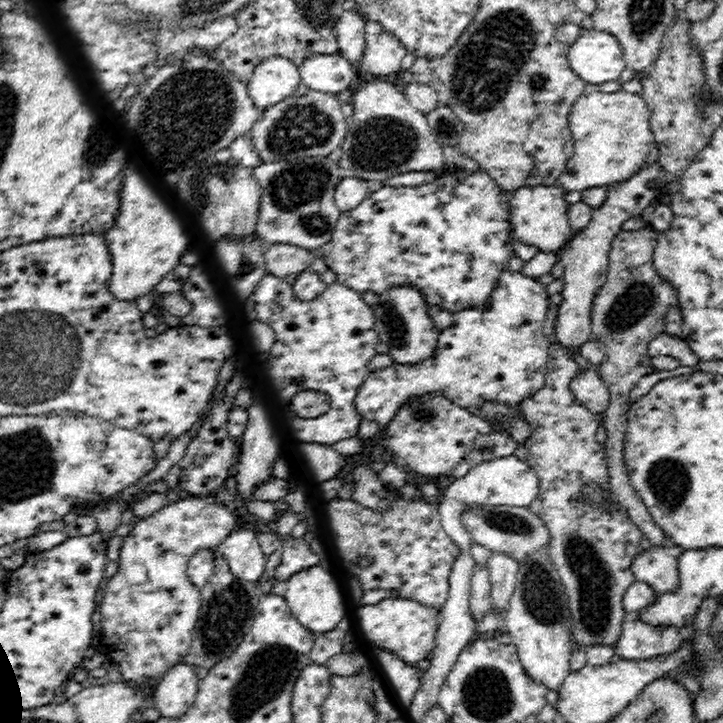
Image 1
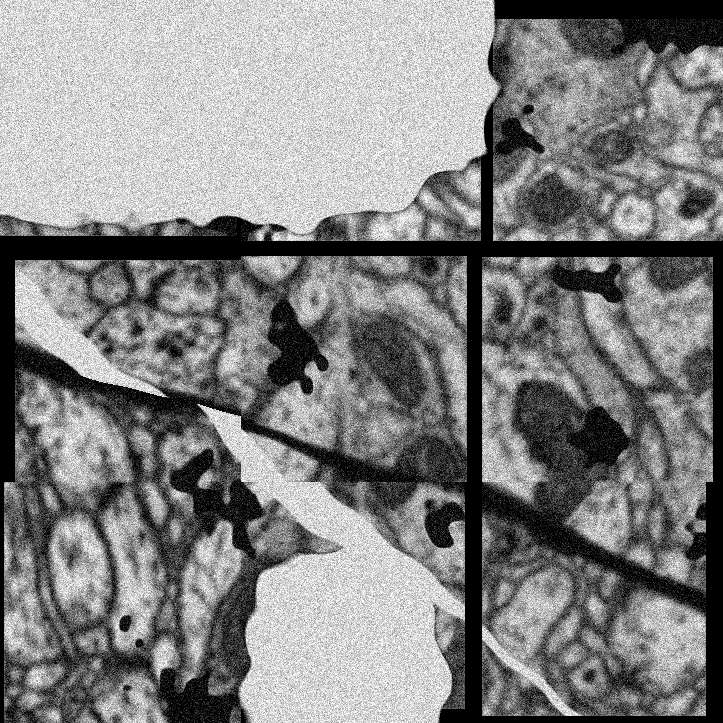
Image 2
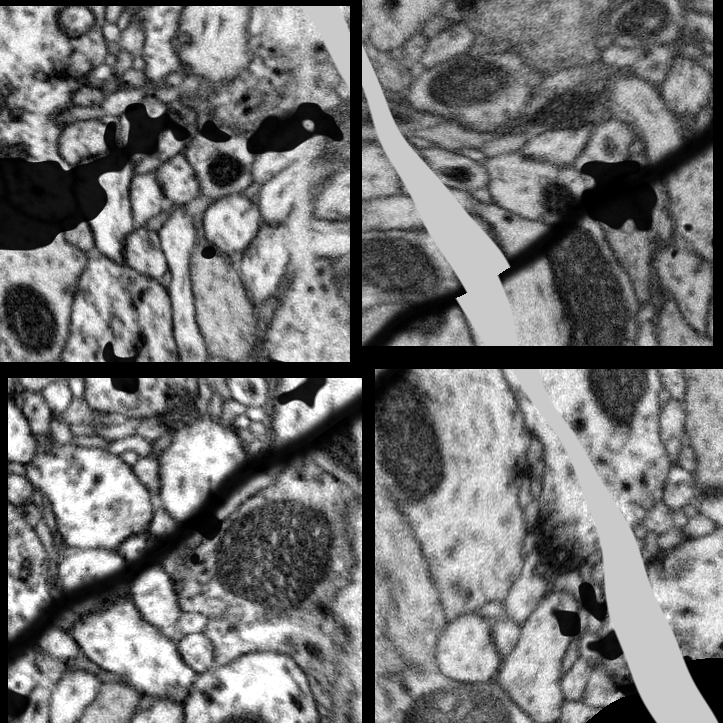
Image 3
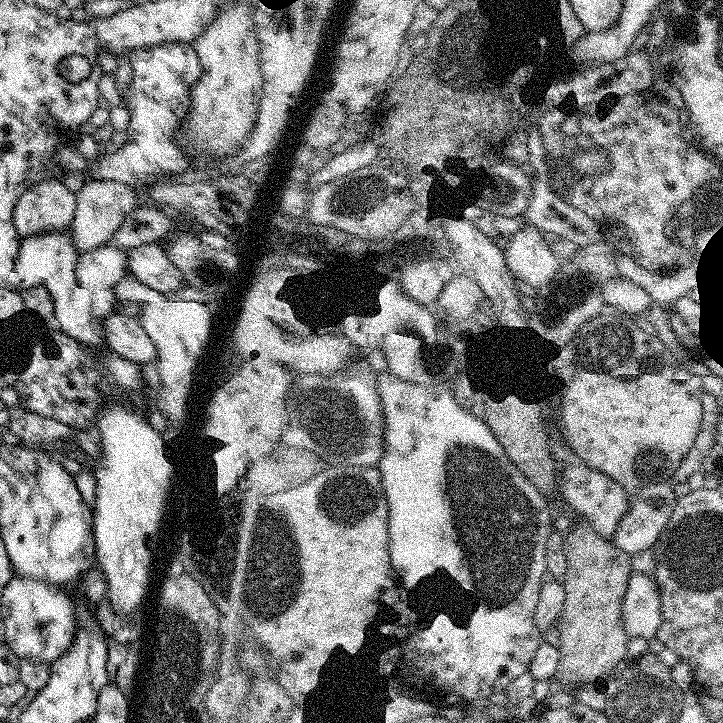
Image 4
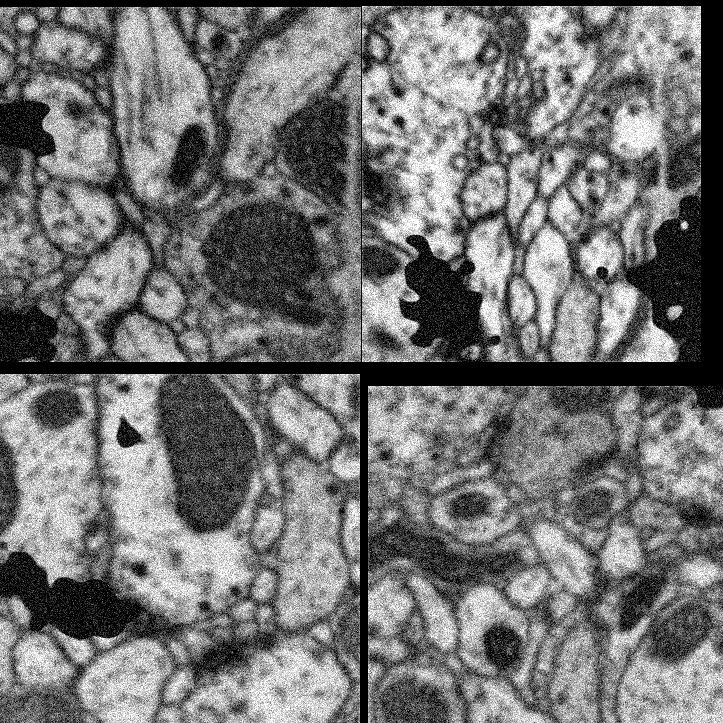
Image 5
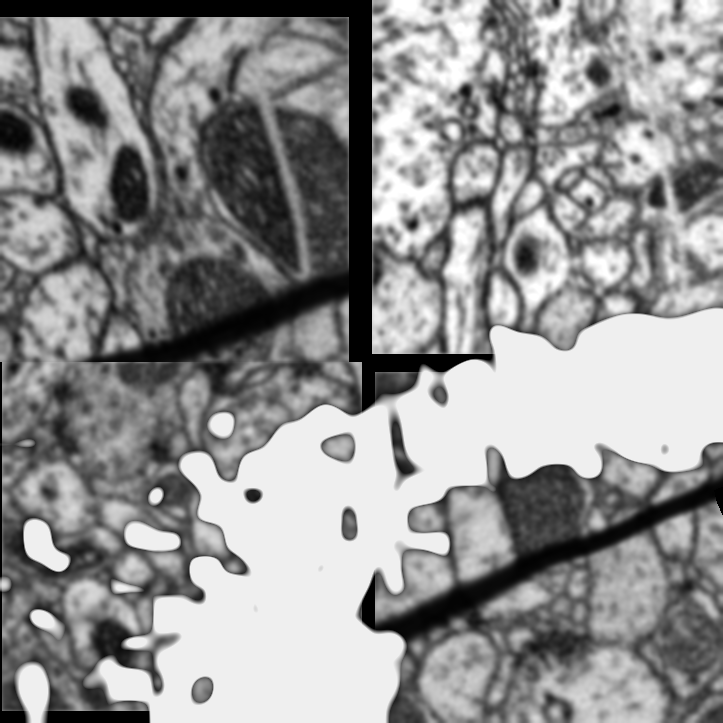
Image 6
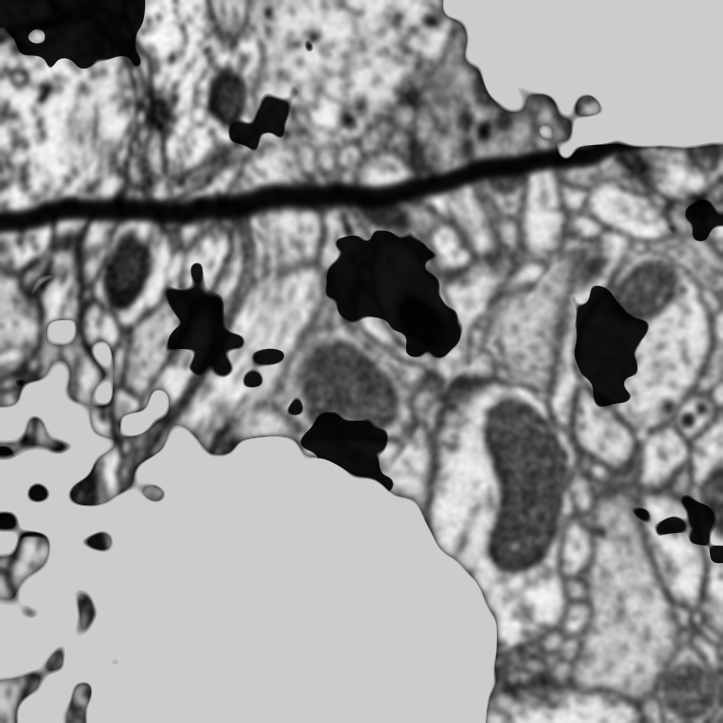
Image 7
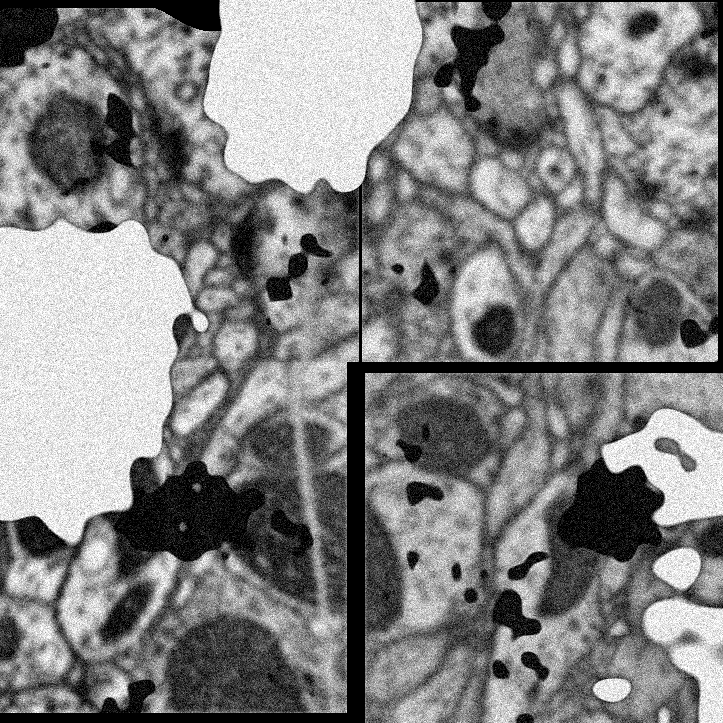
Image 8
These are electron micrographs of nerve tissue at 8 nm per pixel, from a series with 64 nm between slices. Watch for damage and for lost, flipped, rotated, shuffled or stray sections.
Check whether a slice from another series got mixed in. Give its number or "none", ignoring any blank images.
1

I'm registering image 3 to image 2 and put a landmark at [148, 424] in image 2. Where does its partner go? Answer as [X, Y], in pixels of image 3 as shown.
[158, 454]

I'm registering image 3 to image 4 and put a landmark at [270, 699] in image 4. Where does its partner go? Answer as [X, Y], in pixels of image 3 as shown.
[420, 609]

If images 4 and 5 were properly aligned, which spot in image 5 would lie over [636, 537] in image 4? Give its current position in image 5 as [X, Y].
[353, 469]

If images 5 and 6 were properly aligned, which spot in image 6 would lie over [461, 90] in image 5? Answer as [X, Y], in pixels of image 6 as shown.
[464, 51]

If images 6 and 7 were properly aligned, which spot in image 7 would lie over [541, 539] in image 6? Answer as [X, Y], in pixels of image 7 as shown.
[527, 494]

